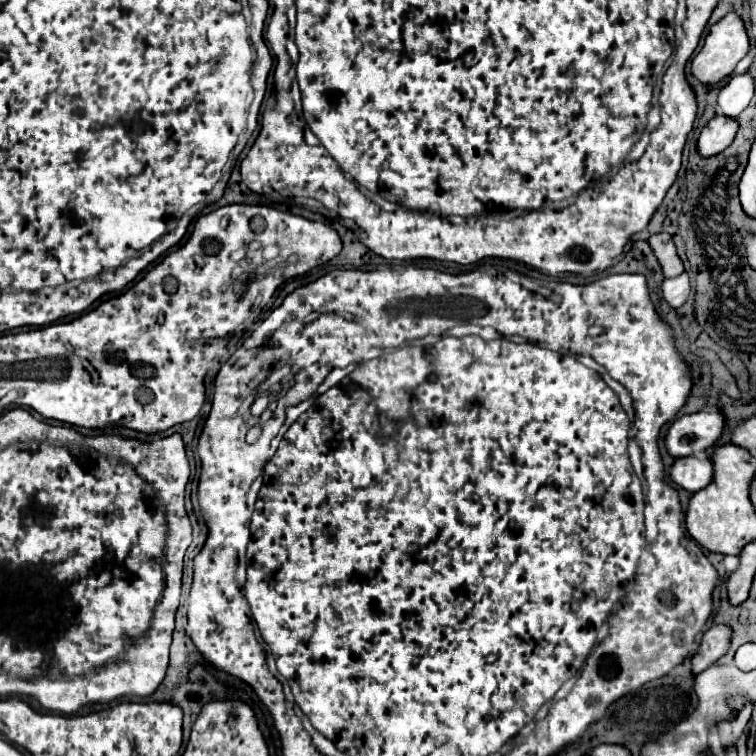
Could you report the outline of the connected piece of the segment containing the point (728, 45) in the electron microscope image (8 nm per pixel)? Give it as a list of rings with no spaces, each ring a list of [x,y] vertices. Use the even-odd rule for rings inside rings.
[[[731,11],[715,25],[711,25],[701,51],[693,59],[691,71],[699,81],[713,85],[731,75],[735,65],[747,51],[749,37],[745,23],[739,13]]]

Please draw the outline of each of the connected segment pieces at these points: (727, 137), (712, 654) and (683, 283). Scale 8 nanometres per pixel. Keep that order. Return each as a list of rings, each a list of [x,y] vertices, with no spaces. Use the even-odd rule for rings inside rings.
[[[715,115],[699,135],[699,143],[697,143],[699,153],[703,157],[721,153],[725,147],[731,145],[731,141],[737,135],[737,129],[739,129],[737,119],[727,115]]]
[[[713,625],[701,641],[697,655],[693,657],[693,673],[701,673],[703,669],[711,667],[719,657],[723,657],[731,645],[731,627],[729,625]]]
[[[683,271],[683,273],[677,275],[677,277],[665,279],[661,287],[663,287],[663,297],[665,297],[665,301],[667,301],[671,307],[677,309],[677,307],[681,307],[681,305],[687,301],[687,297],[689,297],[689,293],[691,293],[689,273]]]

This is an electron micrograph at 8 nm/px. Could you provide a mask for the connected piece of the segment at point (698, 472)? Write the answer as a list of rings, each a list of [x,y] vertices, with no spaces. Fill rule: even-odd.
[[[689,455],[689,457],[677,459],[671,467],[671,479],[679,487],[683,487],[691,493],[707,487],[709,481],[713,481],[713,473],[715,473],[715,469],[713,469],[713,461],[709,457]]]

